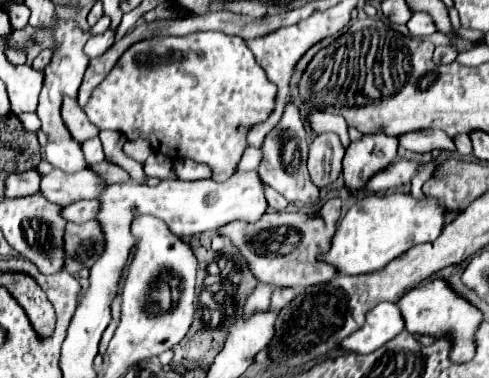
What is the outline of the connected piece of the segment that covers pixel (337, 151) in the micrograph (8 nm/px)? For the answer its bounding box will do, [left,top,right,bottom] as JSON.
[308,133,344,189]

